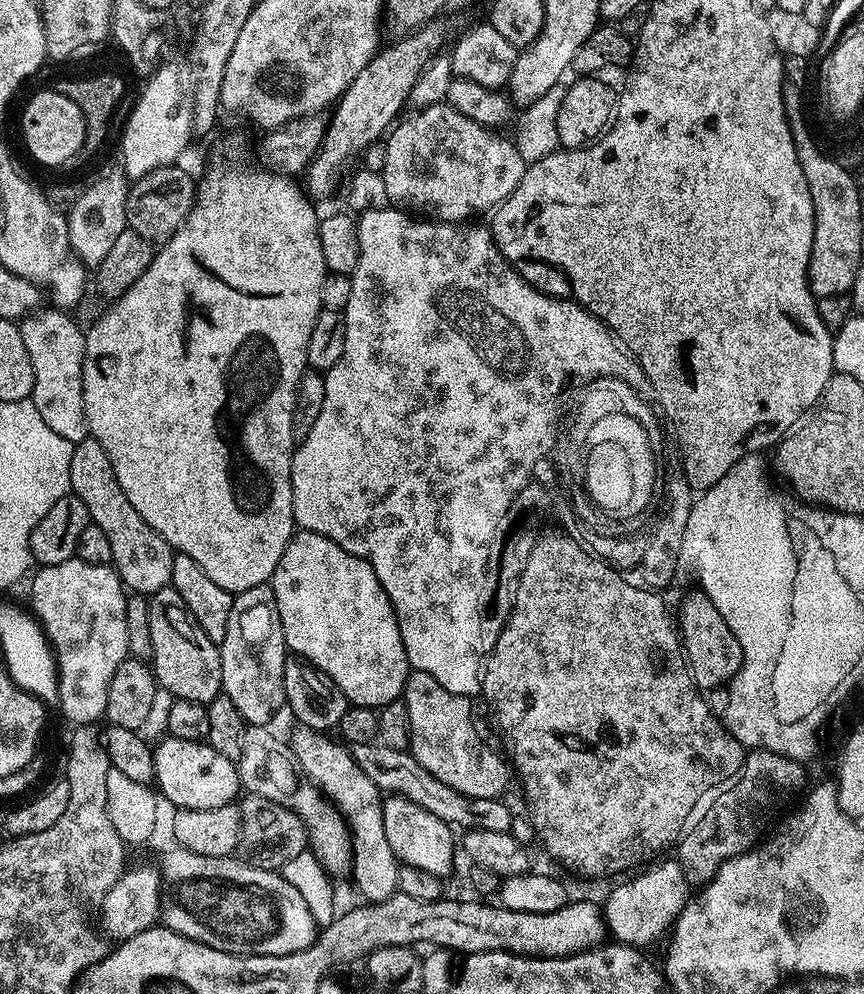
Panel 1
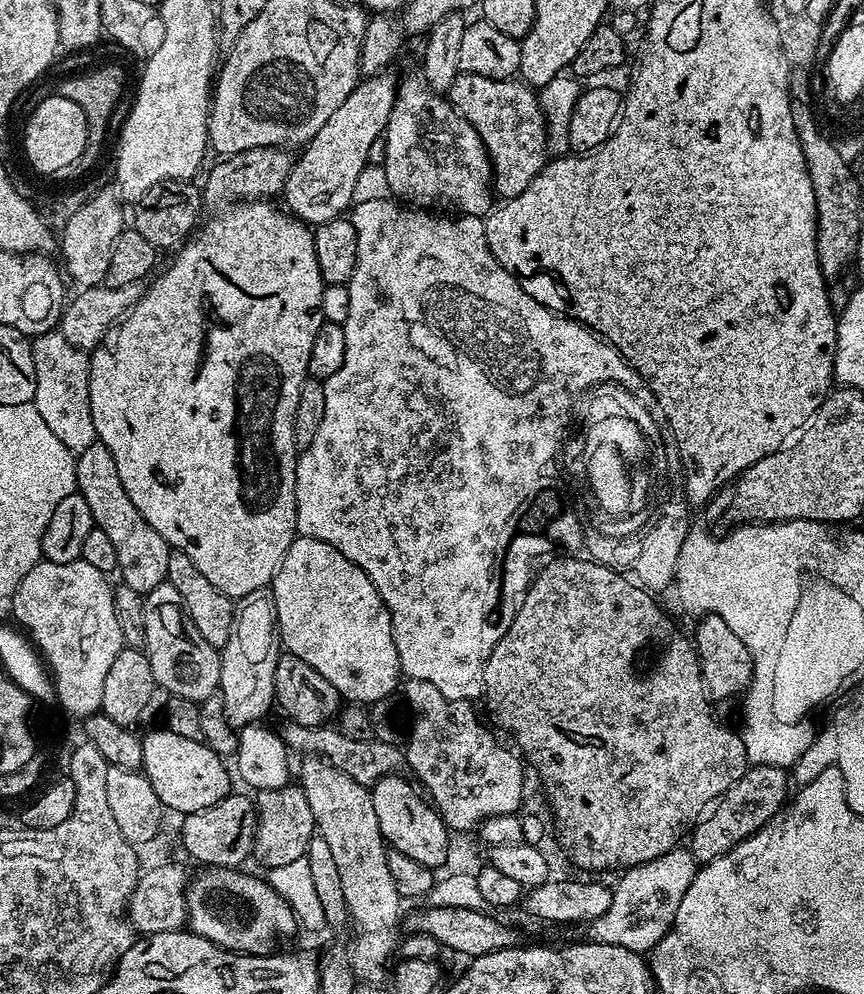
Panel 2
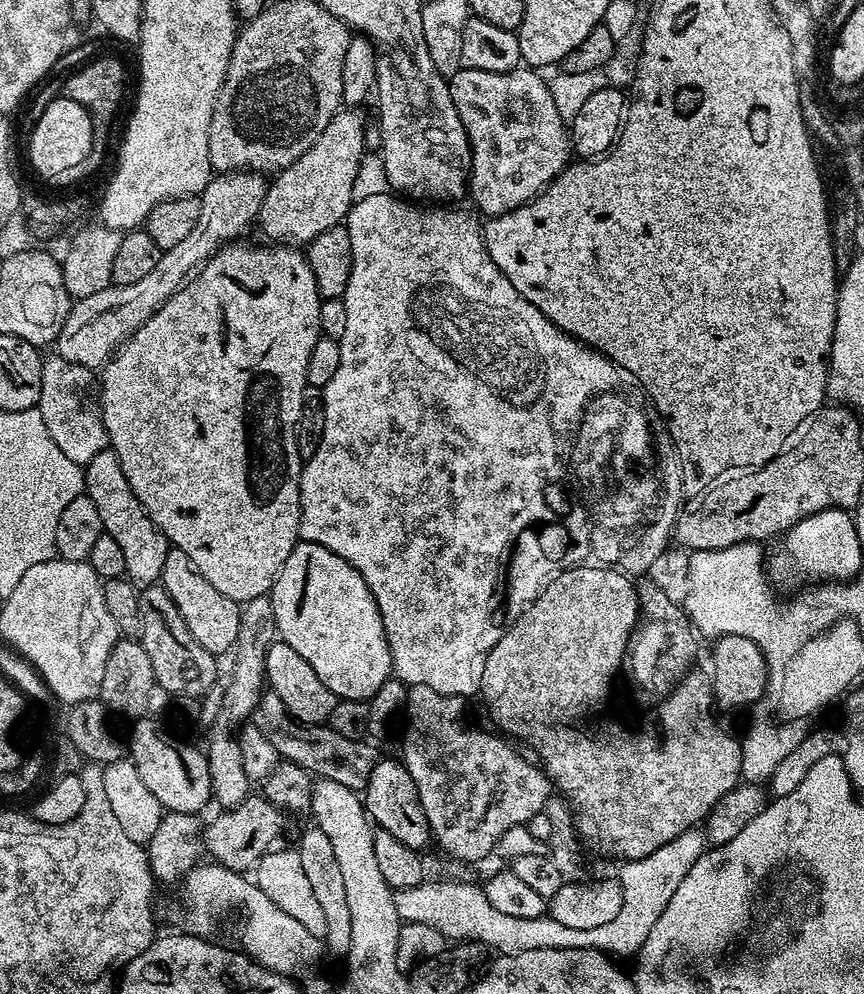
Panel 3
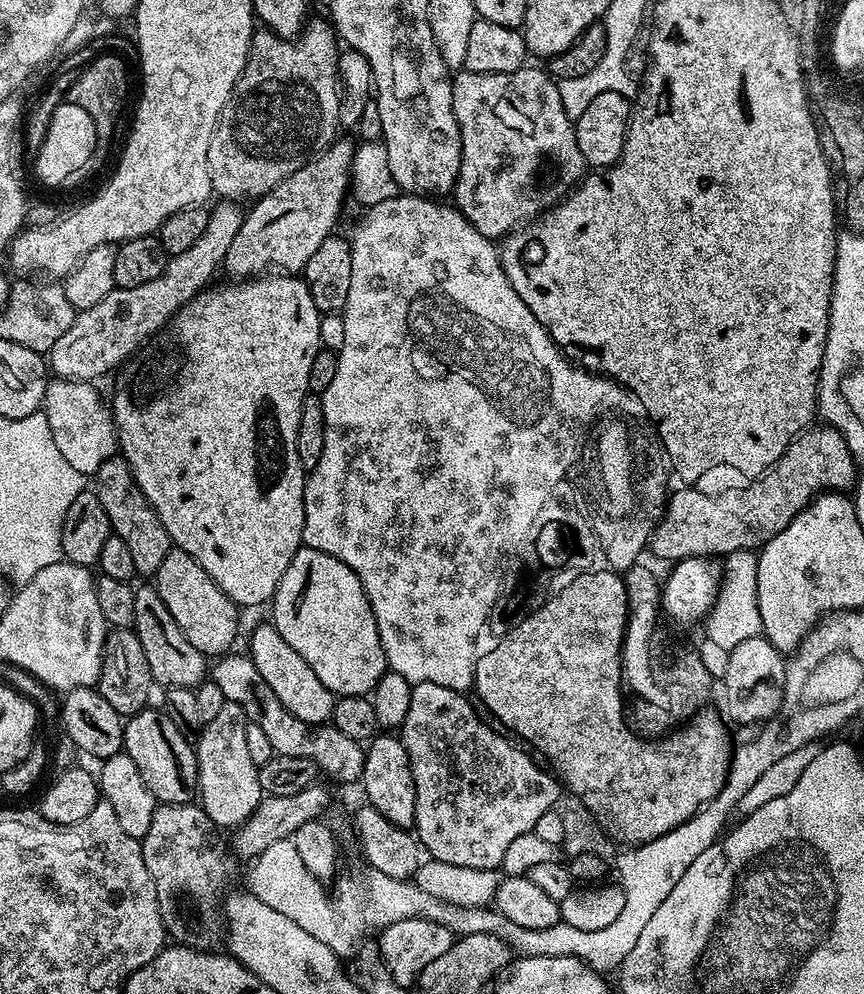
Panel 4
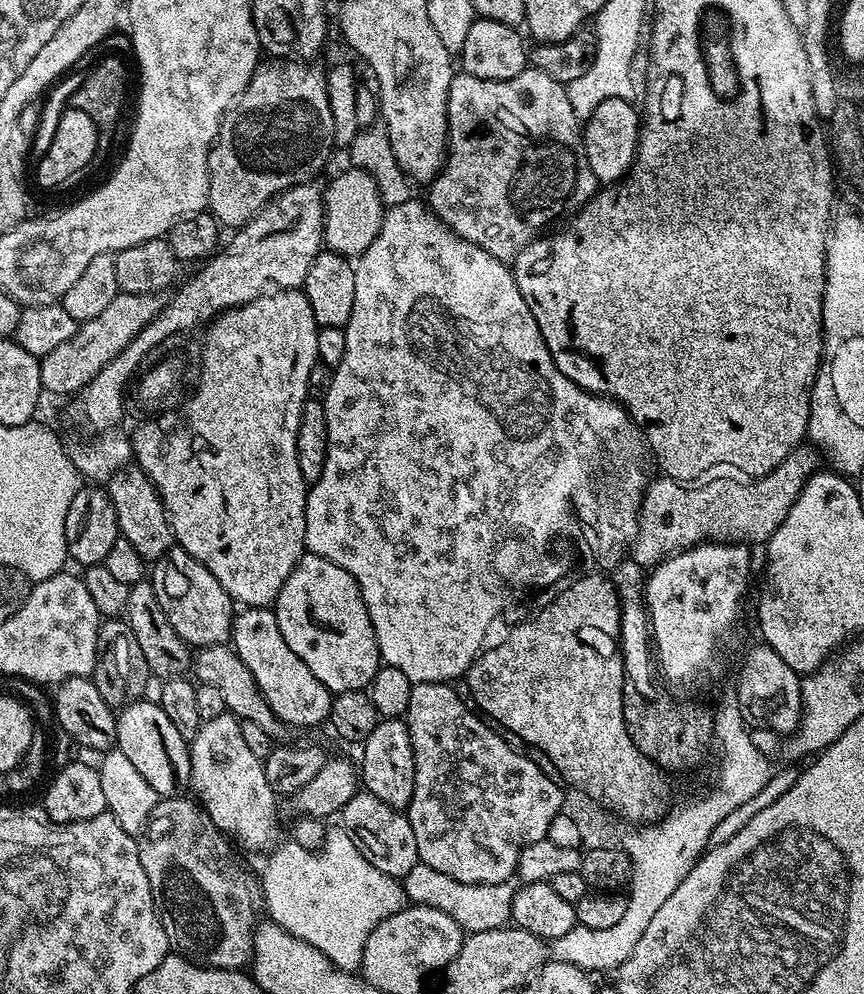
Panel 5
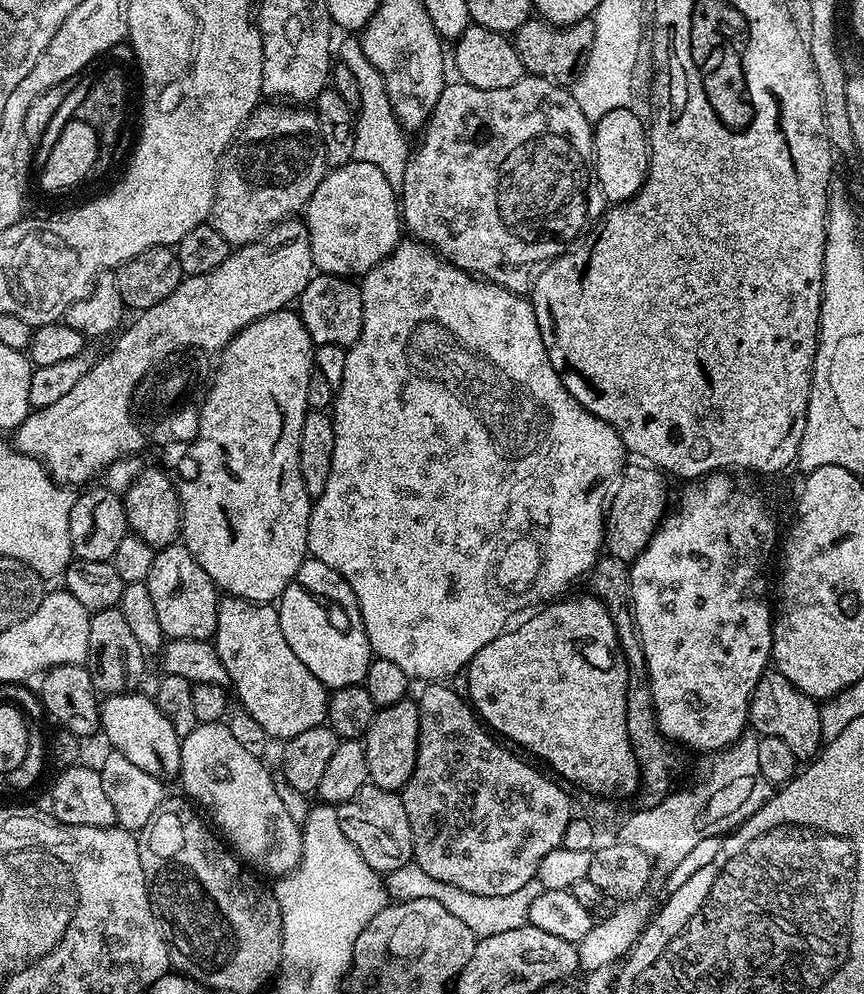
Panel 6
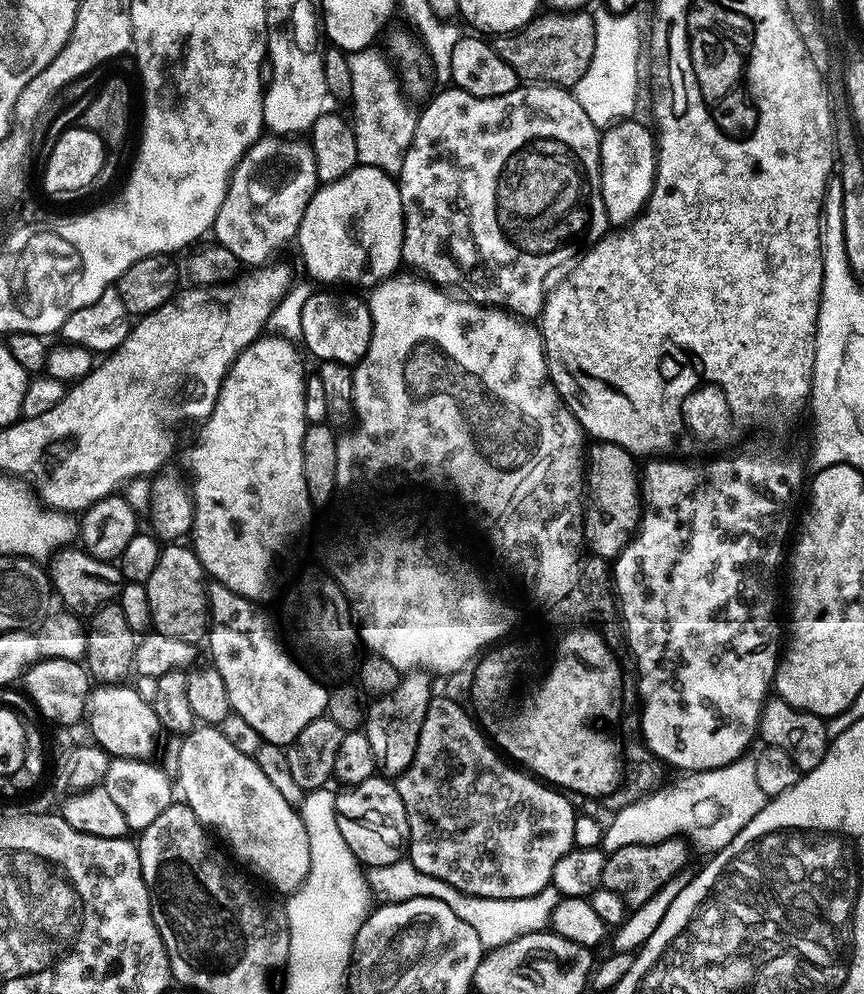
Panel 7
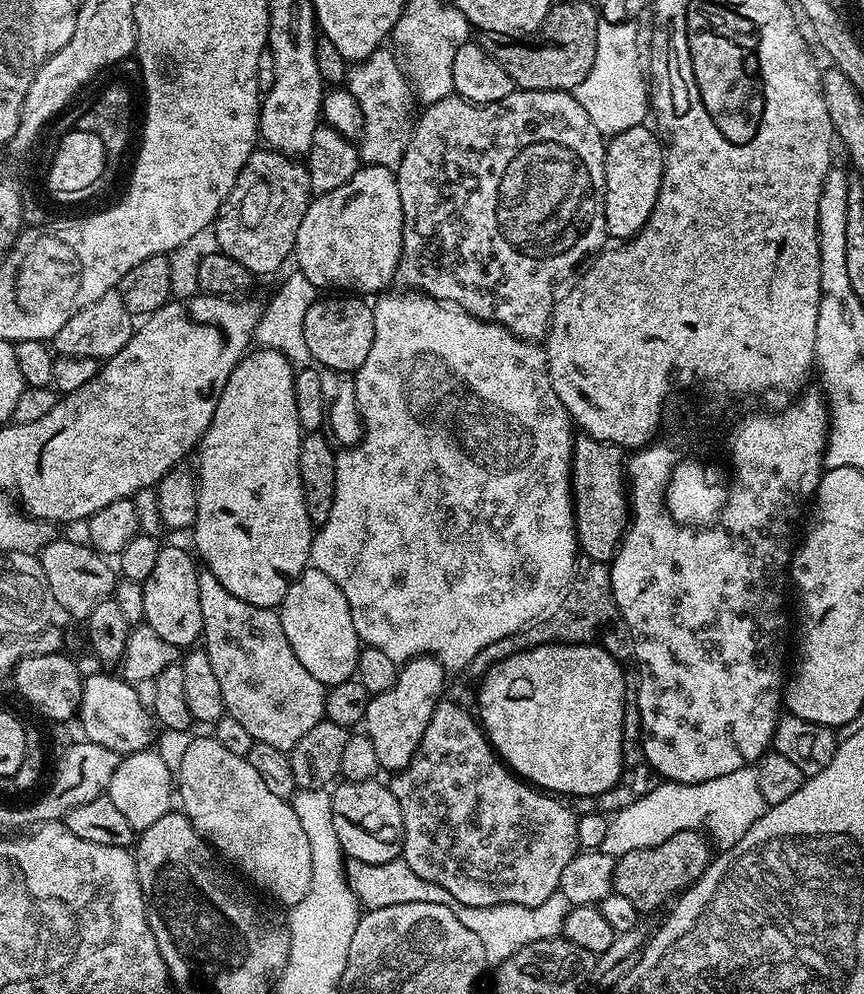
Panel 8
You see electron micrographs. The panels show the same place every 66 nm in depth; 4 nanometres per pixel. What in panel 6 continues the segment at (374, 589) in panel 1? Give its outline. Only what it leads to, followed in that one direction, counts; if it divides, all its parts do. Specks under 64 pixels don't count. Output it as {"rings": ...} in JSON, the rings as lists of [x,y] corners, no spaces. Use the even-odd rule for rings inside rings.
{"rings":[[[304,560],[290,586],[280,595],[278,611],[282,634],[286,642],[290,642],[290,650],[298,654],[302,666],[306,666],[325,688],[331,690],[364,683],[374,653],[358,598],[354,598],[350,582],[346,582],[338,570],[330,570],[321,560]]]}

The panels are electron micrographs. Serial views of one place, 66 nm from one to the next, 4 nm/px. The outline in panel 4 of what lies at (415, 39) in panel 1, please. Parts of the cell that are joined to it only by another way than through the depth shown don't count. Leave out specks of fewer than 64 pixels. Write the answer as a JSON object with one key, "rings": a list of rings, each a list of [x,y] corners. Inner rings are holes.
{"rings":[[[337,138],[324,149],[323,152],[312,157],[304,167],[294,170],[294,174],[290,174],[290,178],[282,178],[282,182],[278,182],[278,186],[271,188],[268,193],[262,197],[259,197],[255,201],[256,204],[251,209],[250,207],[245,211],[244,221],[242,226],[238,230],[238,234],[234,234],[234,242],[230,242],[230,250],[226,250],[226,258],[224,259],[222,268],[226,273],[229,272],[229,277],[232,278],[252,278],[257,274],[264,274],[268,267],[276,268],[272,270],[279,270],[284,274],[300,274],[303,273],[306,262],[310,262],[310,257],[314,254],[314,250],[318,250],[318,246],[322,246],[322,242],[326,242],[328,236],[333,235],[334,229],[332,228],[336,224],[336,219],[340,216],[340,211],[344,208],[344,195],[347,197],[350,192],[350,177],[352,175],[351,162],[352,153],[354,149],[353,142],[343,140],[343,138]]]}

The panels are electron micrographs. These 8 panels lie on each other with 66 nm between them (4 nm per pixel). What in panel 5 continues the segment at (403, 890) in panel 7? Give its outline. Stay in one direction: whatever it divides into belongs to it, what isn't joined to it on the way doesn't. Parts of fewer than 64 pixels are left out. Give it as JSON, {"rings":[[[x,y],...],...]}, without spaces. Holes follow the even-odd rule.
{"rings":[[[421,863],[416,864],[414,870],[410,870],[410,874],[403,876],[402,883],[404,895],[413,905],[421,904],[427,908],[437,908],[446,914],[450,914],[450,918],[454,918],[454,922],[458,922],[465,933],[471,934],[482,930],[503,928],[511,921],[512,899],[516,893],[516,888],[511,883],[467,884],[466,882],[458,882],[454,878],[450,878],[450,874],[438,874],[438,870],[434,870],[434,866],[426,866]]]}

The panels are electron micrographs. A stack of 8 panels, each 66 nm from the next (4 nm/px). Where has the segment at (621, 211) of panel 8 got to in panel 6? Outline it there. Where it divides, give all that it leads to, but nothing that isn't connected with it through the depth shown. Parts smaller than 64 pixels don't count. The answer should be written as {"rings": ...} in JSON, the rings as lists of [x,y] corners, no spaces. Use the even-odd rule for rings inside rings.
{"rings":[[[631,107],[610,110],[595,121],[592,130],[592,158],[596,180],[608,202],[623,202],[635,197],[648,173],[648,134],[646,124],[632,113]]]}

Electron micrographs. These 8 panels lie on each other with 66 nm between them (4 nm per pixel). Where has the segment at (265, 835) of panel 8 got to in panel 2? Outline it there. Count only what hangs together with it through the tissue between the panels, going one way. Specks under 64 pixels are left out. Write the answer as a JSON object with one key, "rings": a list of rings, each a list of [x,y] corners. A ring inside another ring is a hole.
{"rings":[[[271,587],[250,590],[250,594],[239,597],[232,609],[232,625],[230,638],[226,646],[219,649],[220,654],[220,687],[218,689],[224,697],[226,718],[233,722],[260,722],[276,704],[276,687],[274,674],[282,655],[280,642],[280,627],[276,624],[276,607]]]}

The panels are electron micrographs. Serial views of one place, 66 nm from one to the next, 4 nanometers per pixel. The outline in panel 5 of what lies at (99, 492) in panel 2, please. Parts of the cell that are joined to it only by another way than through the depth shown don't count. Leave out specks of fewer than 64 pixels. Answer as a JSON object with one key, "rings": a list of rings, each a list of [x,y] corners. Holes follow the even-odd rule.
{"rings":[[[125,466],[118,469],[107,480],[106,491],[110,502],[114,504],[114,514],[118,514],[118,526],[120,534],[142,554],[145,562],[154,562],[166,554],[166,550],[174,547],[172,527],[168,521],[168,515],[160,496],[156,493],[156,487],[150,482],[141,468]]]}

